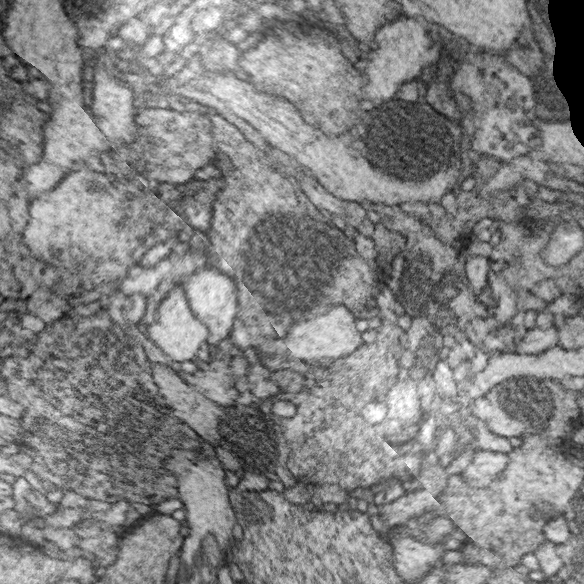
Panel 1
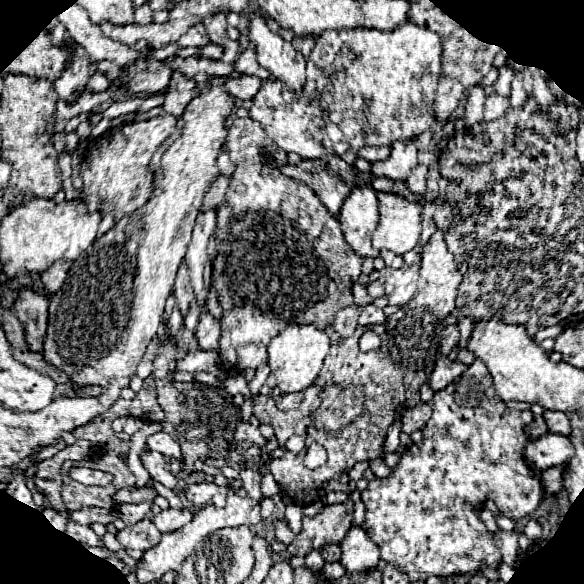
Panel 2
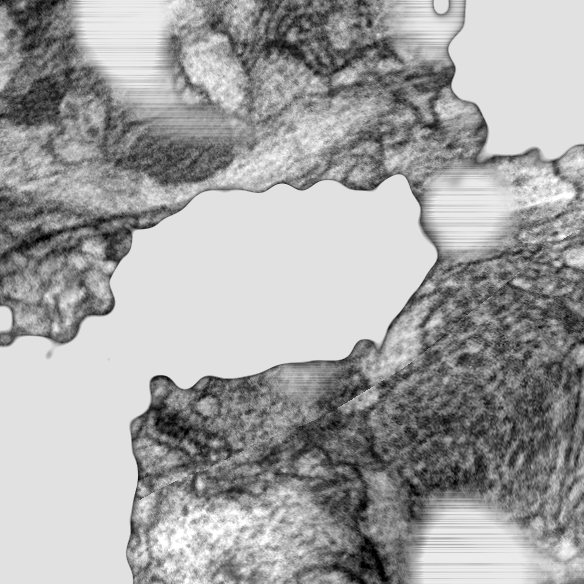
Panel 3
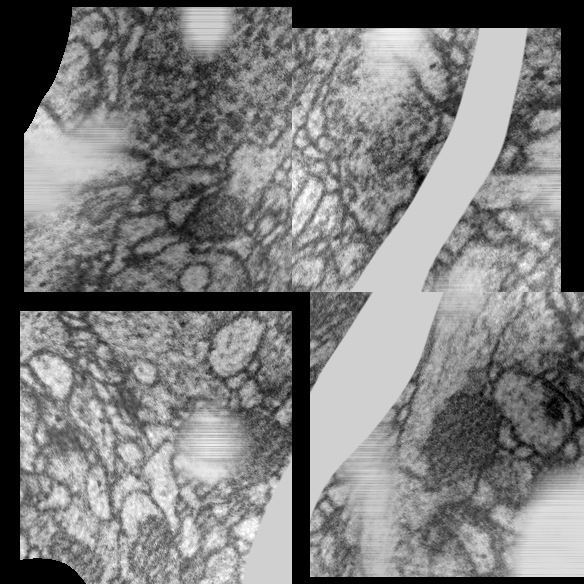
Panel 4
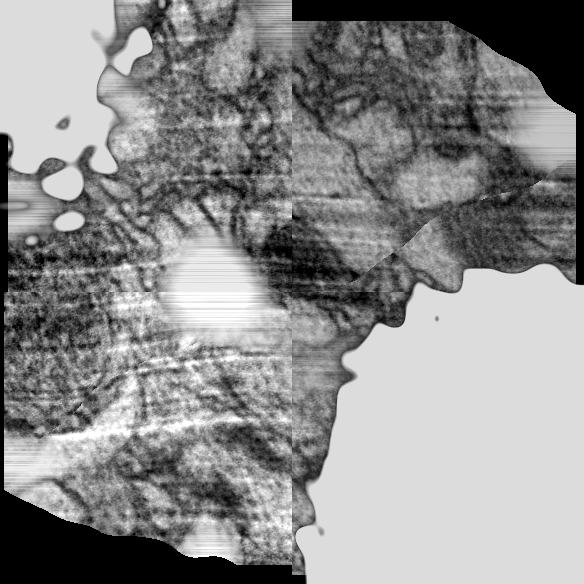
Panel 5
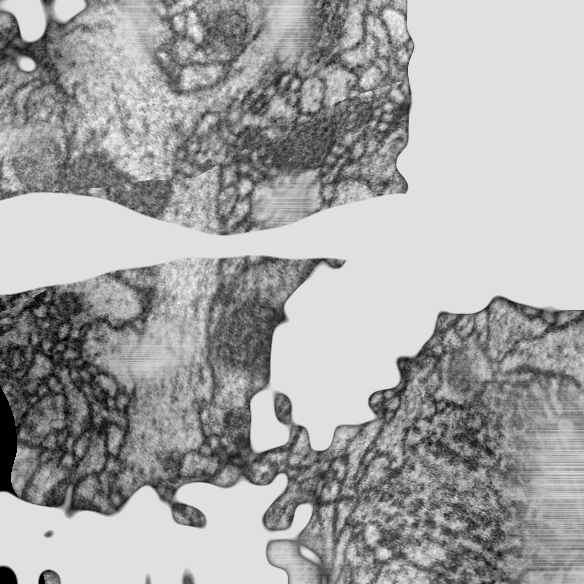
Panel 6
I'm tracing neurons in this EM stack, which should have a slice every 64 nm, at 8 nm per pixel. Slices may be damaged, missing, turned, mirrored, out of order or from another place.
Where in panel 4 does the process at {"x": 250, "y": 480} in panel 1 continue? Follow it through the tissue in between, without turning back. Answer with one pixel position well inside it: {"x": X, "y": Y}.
{"x": 137, "y": 228}

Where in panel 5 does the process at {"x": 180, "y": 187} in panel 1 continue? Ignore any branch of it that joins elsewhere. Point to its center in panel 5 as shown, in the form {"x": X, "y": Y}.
{"x": 220, "y": 202}

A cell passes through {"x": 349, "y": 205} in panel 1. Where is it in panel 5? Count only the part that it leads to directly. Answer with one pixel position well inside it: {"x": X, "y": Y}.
{"x": 406, "y": 281}

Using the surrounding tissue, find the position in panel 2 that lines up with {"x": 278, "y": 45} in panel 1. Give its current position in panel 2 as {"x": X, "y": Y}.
{"x": 128, "y": 133}

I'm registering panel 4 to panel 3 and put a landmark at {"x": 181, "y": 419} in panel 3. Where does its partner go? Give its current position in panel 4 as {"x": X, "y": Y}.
{"x": 131, "y": 397}

